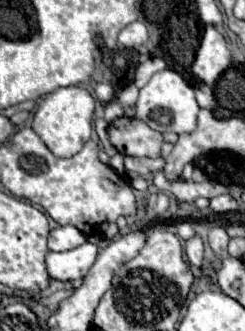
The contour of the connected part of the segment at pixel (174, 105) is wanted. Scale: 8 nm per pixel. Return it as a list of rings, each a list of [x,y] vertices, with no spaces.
[[[172,69],[158,71],[142,89],[140,97],[136,101],[136,119],[146,121],[152,129],[158,129],[160,133],[164,131],[174,131],[174,133],[188,133],[196,129],[196,115],[200,107],[194,97],[194,89],[182,79]]]

